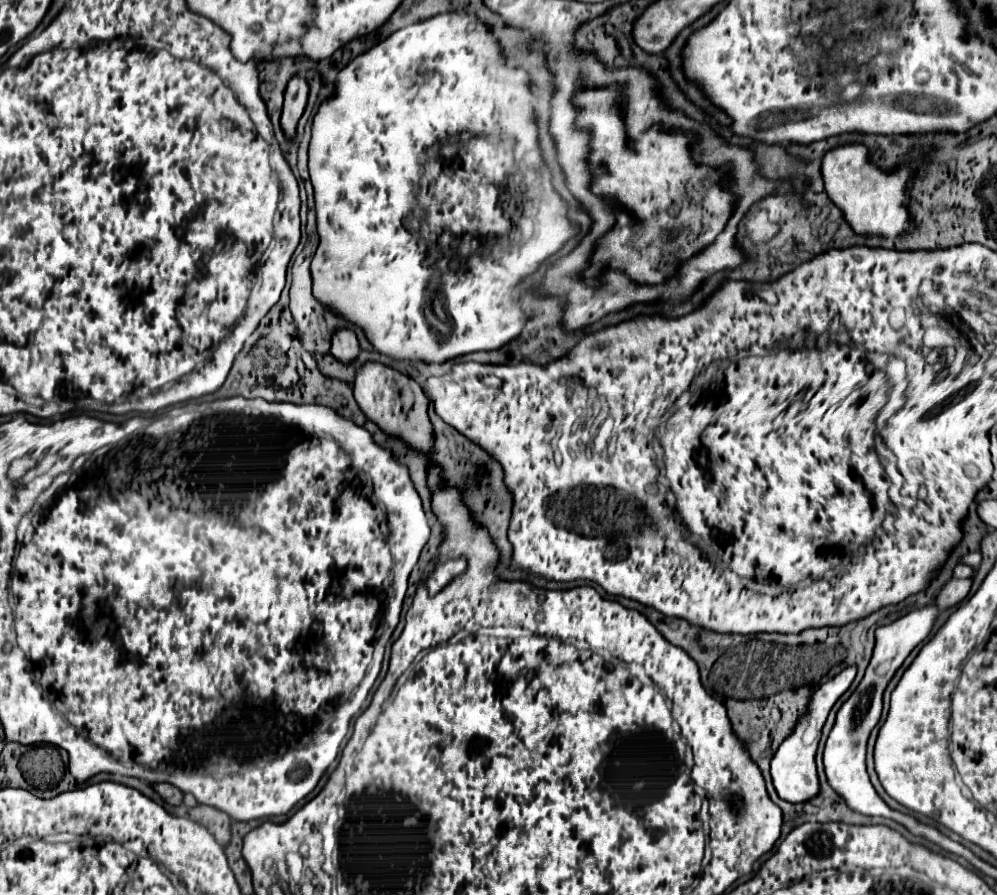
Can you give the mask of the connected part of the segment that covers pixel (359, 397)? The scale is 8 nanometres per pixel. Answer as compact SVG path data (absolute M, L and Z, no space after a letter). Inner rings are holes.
M366 362L356 370L352 388L354 388L354 398L356 398L358 406L362 408L362 412L372 422L376 422L384 432L388 432L392 436L400 436L404 442L408 442L412 448L416 448L416 452L426 454L432 448L432 424L428 420L428 414L426 414L428 398L424 396L422 388L416 386L406 374L392 370L380 362ZM404 386L408 386L412 390L412 396L414 396L410 410L404 408L402 398L400 398L400 390Z

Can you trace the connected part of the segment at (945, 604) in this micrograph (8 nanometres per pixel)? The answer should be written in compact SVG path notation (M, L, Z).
M973 578L950 579L936 596L936 605L945 610L959 604L969 593Z

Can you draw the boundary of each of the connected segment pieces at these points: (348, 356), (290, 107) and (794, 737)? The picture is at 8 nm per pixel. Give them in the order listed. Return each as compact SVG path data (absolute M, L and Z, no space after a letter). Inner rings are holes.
M336 330L336 336L332 336L332 348L330 352L342 360L342 362L350 362L358 356L358 338L354 334L354 330Z
M302 74L292 76L292 80L288 82L286 88L286 96L284 96L284 112L282 112L282 130L284 134L290 138L296 134L296 124L300 120L300 116L304 114L306 102L308 102L308 80Z
M848 666L848 668L844 668L844 672L836 674L828 684L822 684L812 694L812 700L808 700L808 712L804 712L804 716L800 716L792 734L776 750L776 756L772 758L772 770L770 772L772 772L774 788L782 800L806 802L818 794L818 776L816 776L814 756L816 756L816 748L820 742L820 732L822 732L822 726L826 722L828 712L832 710L836 700L850 688L854 676L856 676L856 666Z

